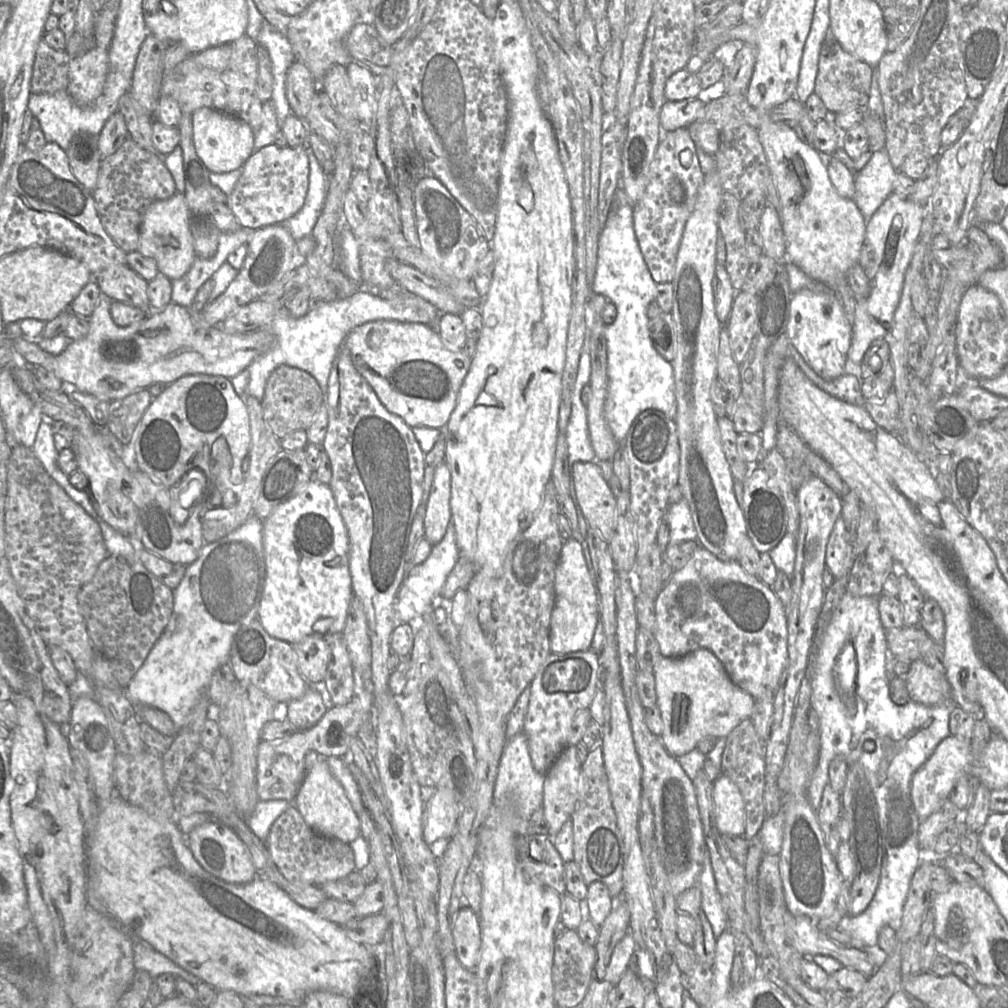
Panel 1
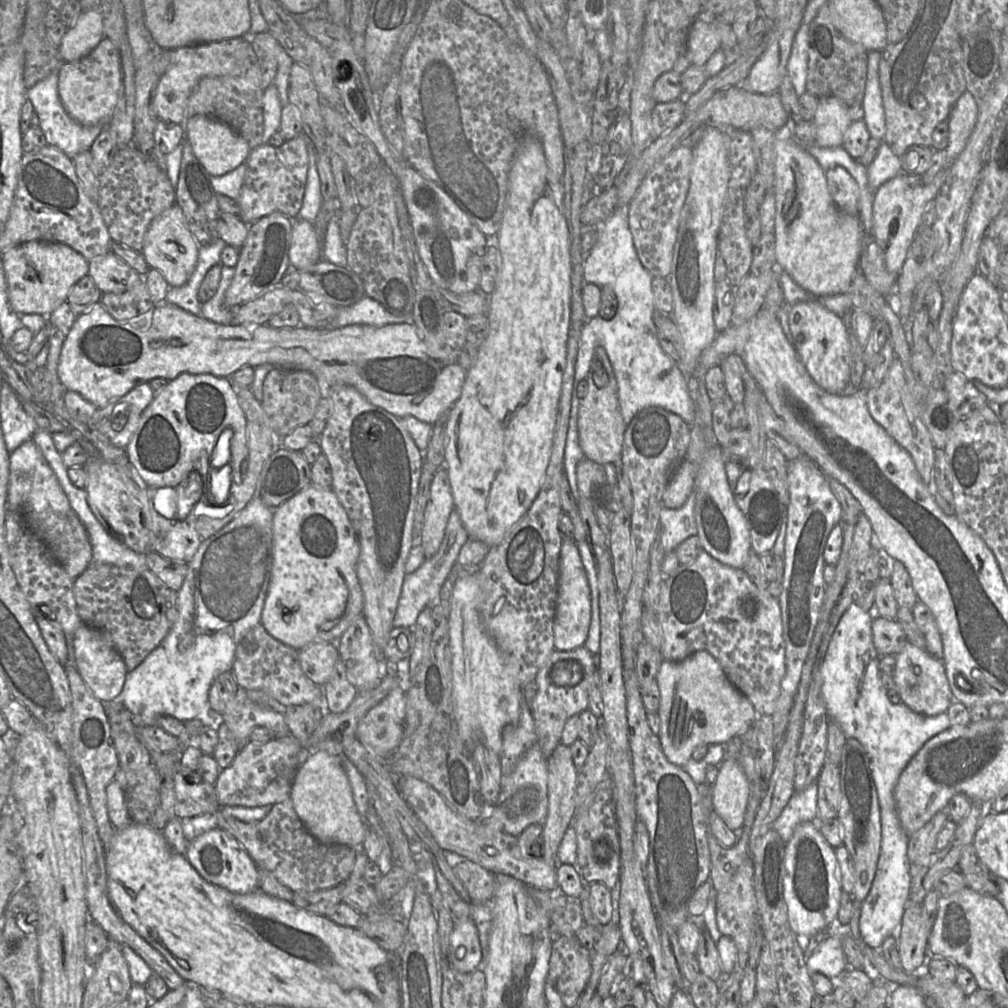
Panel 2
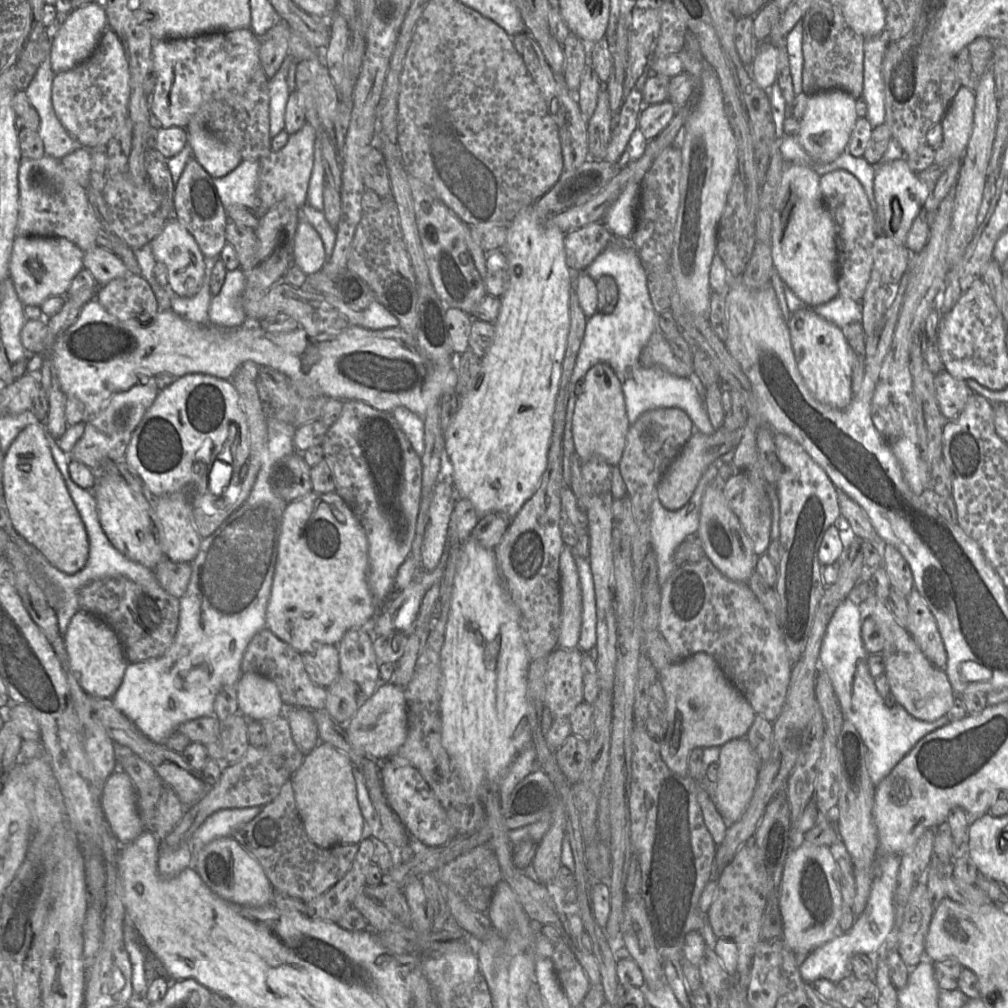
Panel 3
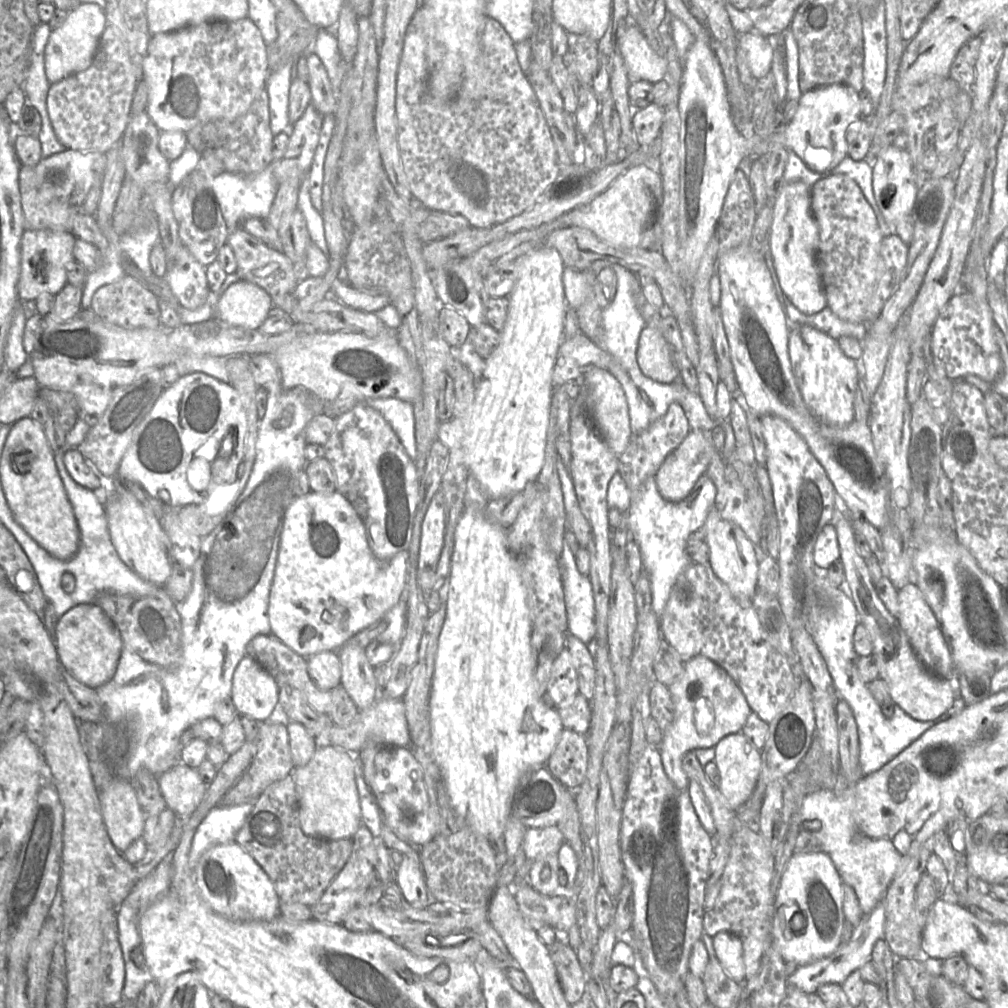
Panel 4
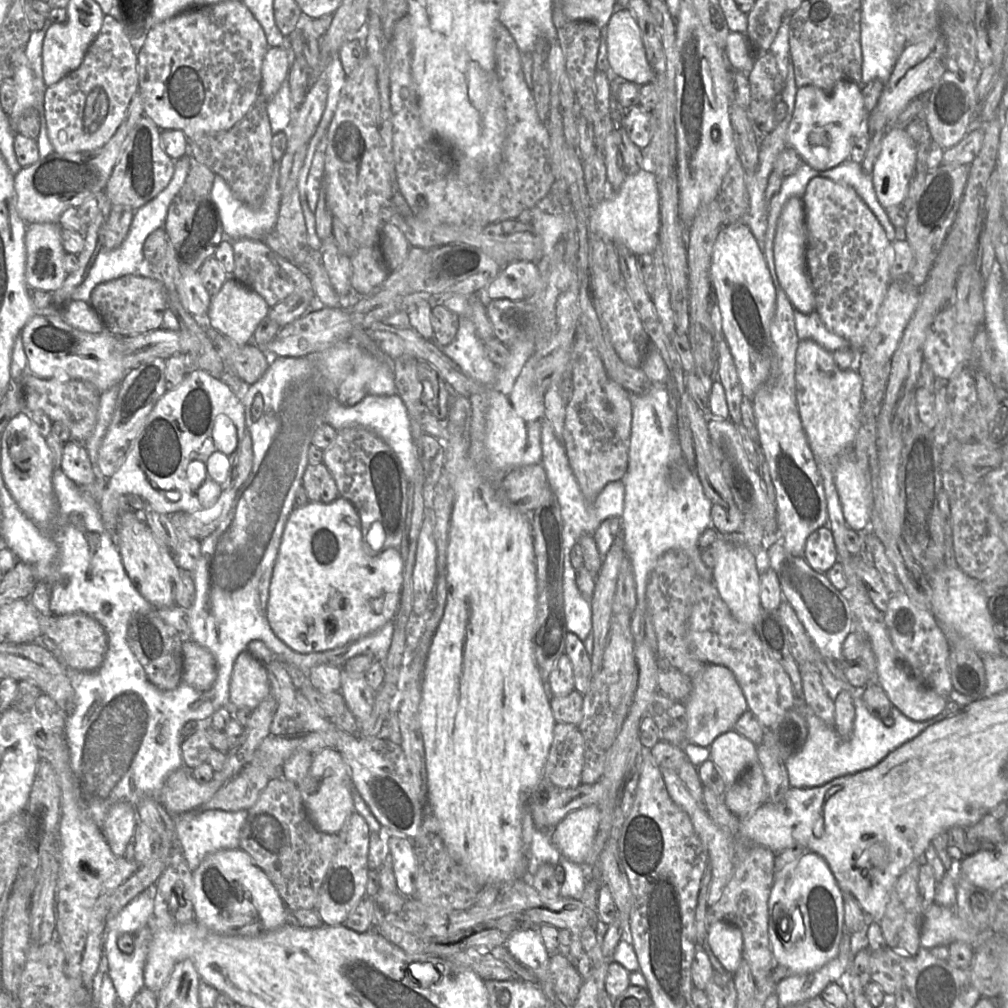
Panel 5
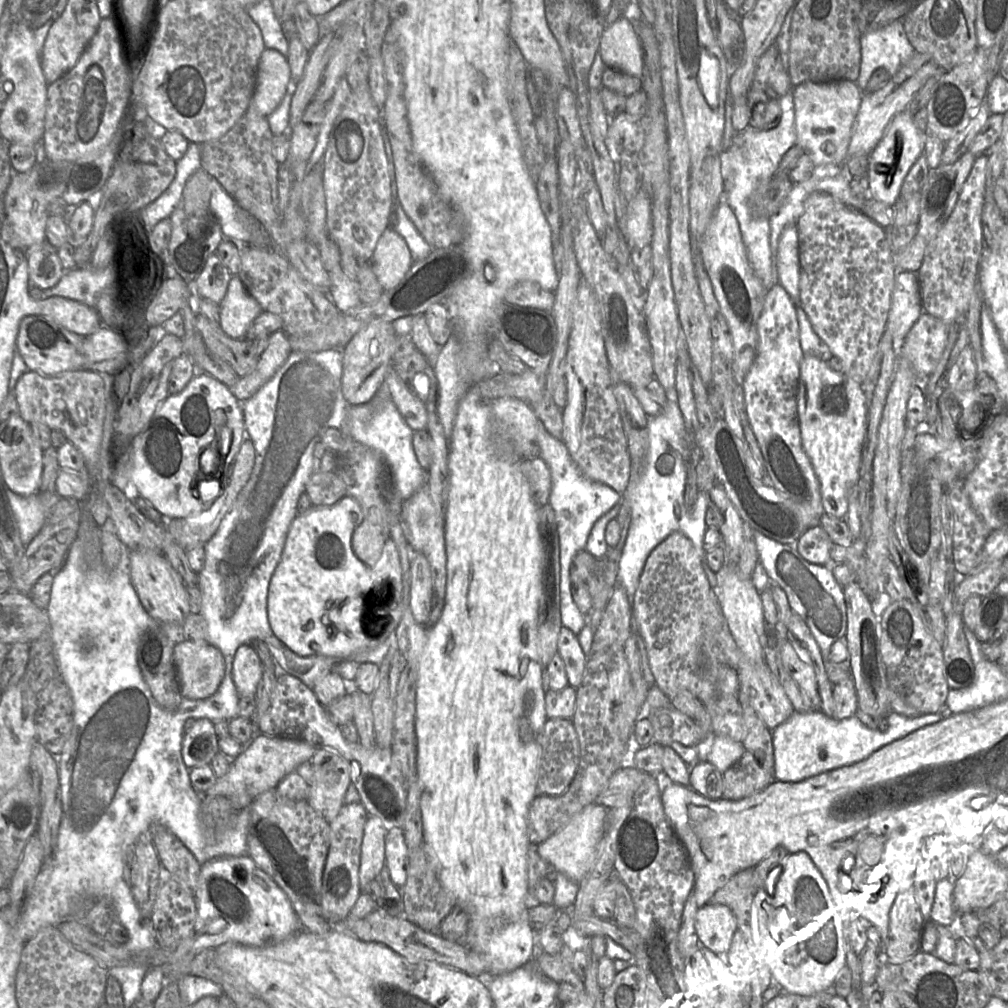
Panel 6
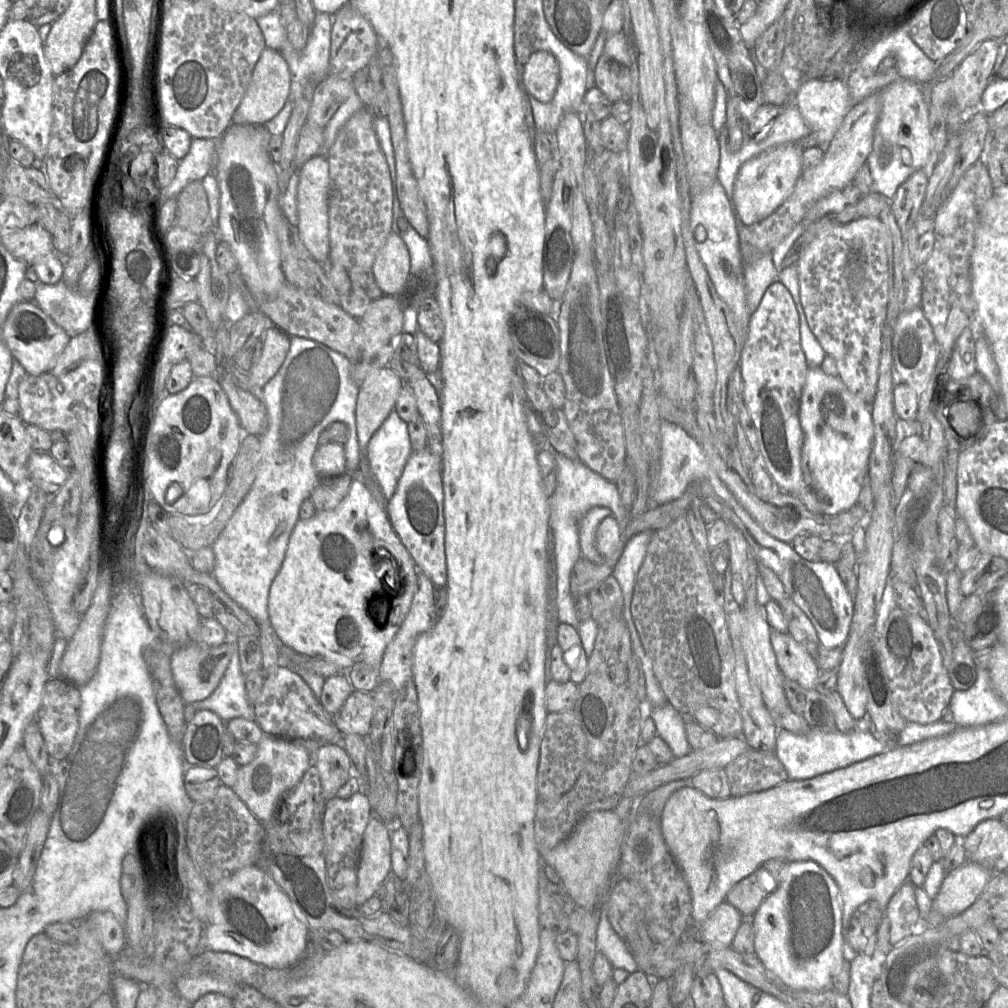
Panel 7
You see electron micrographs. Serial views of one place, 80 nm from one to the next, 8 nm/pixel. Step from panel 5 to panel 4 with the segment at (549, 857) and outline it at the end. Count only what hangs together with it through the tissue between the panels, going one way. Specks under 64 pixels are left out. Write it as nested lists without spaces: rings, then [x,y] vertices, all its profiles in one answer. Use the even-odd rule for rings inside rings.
[[[558,826],[527,828],[523,839],[523,849],[529,865],[548,854],[558,854],[564,840]]]

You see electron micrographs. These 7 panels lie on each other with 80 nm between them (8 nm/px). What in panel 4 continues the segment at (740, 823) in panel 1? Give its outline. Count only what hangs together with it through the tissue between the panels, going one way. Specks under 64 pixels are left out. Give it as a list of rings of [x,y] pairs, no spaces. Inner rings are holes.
[[[739,732],[722,738],[714,749],[715,758],[713,761],[716,763],[720,774],[718,790],[730,809],[736,812],[748,801],[755,790],[762,767],[761,752]]]

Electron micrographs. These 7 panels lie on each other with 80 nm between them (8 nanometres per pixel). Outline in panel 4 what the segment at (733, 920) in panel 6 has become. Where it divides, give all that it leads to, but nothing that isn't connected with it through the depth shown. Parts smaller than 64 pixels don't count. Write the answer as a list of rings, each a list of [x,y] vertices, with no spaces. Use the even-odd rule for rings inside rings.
[[[719,932],[713,937],[713,947],[727,974],[738,984],[743,984],[746,978],[740,938],[730,932]]]

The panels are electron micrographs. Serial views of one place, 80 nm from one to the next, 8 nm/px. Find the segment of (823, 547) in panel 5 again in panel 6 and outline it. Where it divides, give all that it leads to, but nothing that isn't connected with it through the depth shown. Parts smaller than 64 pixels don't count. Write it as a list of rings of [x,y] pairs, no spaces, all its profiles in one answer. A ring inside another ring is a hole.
[[[820,526],[805,530],[795,543],[800,555],[817,565],[830,565],[830,549],[833,545],[828,533]]]

